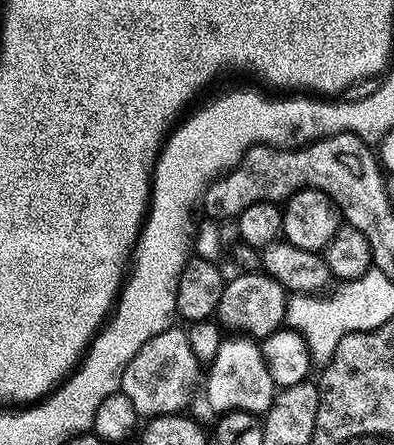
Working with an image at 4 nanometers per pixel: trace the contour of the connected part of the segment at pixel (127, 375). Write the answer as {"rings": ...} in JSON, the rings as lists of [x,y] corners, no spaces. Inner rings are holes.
{"rings":[[[174,324],[138,348],[138,356],[134,356],[134,360],[126,364],[126,372],[122,372],[120,392],[134,404],[134,411],[141,419],[178,414],[185,409],[188,393],[196,382],[196,369],[198,363],[194,350],[190,348],[188,331],[184,328],[179,330],[179,325]]]}

